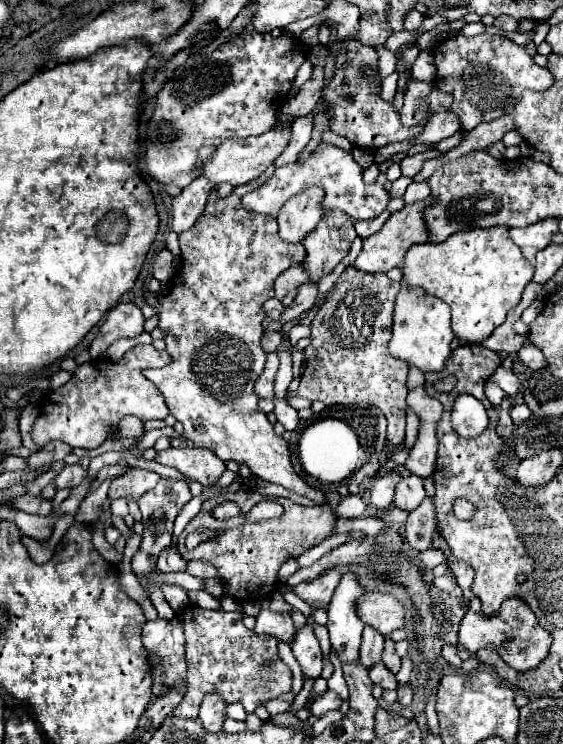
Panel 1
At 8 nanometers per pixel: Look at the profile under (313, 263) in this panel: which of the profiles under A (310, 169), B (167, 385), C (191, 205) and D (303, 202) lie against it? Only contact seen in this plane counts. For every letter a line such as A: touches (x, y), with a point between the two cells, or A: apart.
A: touches (341, 210)
B: touches (304, 249)
C: apart
D: touches (314, 227)

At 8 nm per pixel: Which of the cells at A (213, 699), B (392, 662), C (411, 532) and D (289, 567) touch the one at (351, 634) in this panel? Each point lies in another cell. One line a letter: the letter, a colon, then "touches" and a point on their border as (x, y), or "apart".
A: apart
B: apart
C: apart
D: apart

